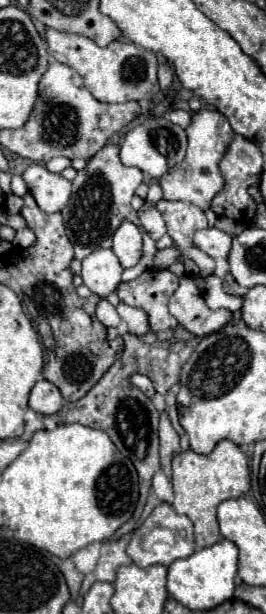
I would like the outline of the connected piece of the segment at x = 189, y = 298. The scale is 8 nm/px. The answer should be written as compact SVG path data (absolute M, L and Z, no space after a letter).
M192 275L180 277L180 287L170 297L168 309L186 331L190 331L192 335L198 335L198 337L206 337L210 333L216 333L226 323L232 321L232 311L208 309L204 295Z

